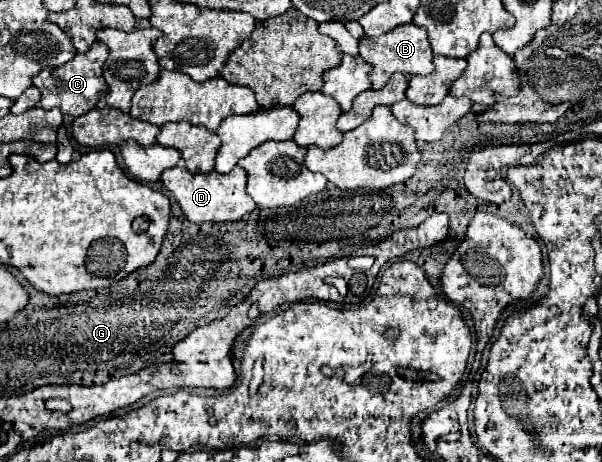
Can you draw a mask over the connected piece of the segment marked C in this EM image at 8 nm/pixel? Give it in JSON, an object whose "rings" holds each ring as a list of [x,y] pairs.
{"rings":[[[95,41],[93,47],[89,47],[87,53],[83,53],[83,55],[77,53],[71,61],[63,63],[61,67],[47,67],[39,75],[35,75],[33,77],[33,85],[41,91],[39,107],[43,107],[43,109],[59,107],[61,113],[67,113],[71,117],[85,115],[87,111],[97,107],[99,101],[101,101],[101,95],[107,89],[103,75],[99,79],[99,73],[103,69],[105,59],[107,59],[107,45],[105,43],[99,45],[99,41]]]}

